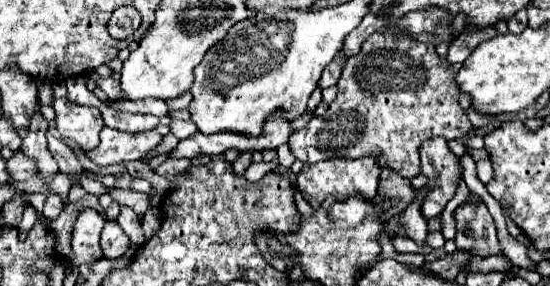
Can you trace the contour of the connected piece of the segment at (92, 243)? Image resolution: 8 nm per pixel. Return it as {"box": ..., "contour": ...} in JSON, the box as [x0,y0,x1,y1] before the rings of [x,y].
{"box":[68,208,104,266],"contour":[[[86,208],[78,214],[72,232],[72,254],[68,256],[72,266],[80,266],[84,262],[96,262],[104,258],[100,248],[100,232],[104,226],[104,218],[98,210]]]}

